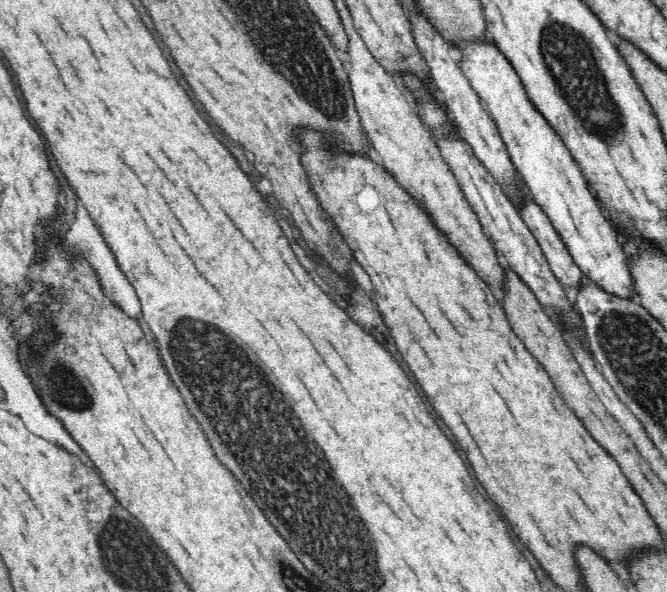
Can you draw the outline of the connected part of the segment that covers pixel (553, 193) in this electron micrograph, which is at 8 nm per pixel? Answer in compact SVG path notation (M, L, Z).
M486 35L476 40L452 42L451 48L465 78L479 98L488 104L510 160L522 177L528 193L555 226L574 262L589 280L608 294L624 300L637 300L626 253L616 228L585 182L585 175L565 142L528 99L524 85L510 61Z

